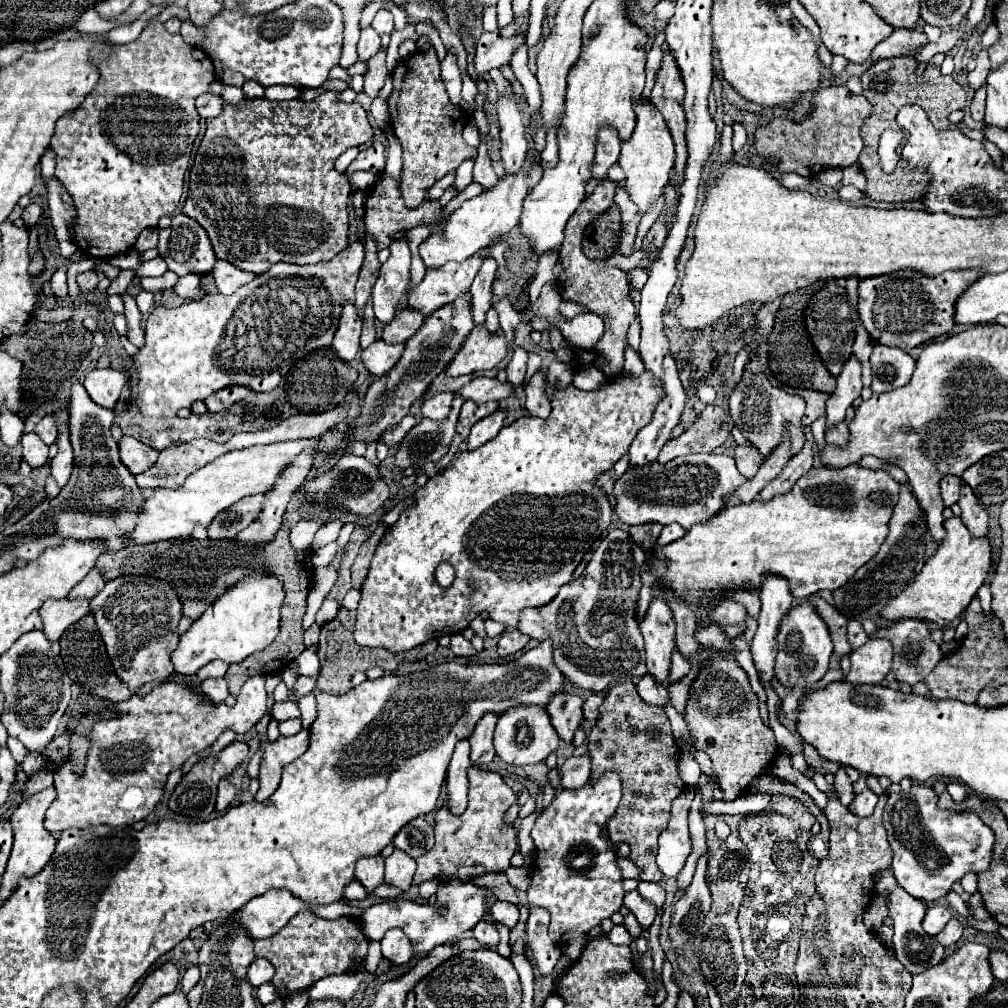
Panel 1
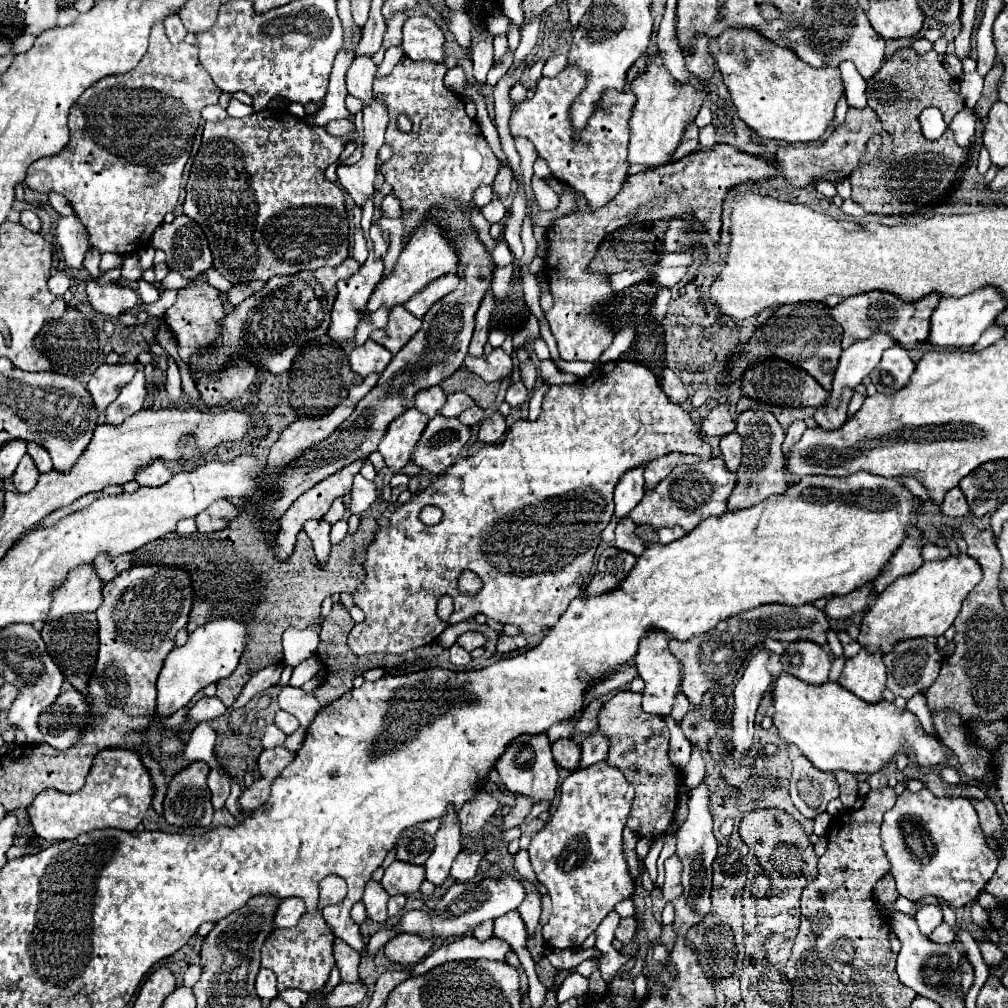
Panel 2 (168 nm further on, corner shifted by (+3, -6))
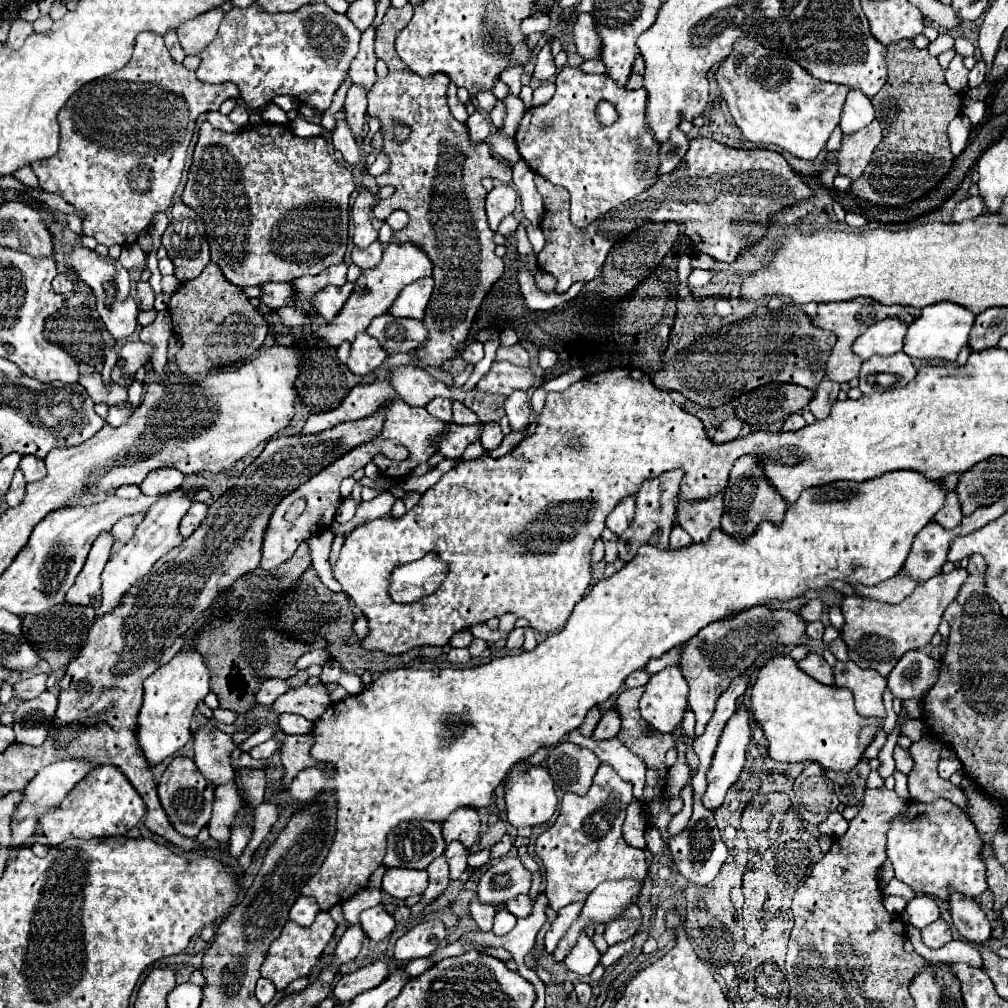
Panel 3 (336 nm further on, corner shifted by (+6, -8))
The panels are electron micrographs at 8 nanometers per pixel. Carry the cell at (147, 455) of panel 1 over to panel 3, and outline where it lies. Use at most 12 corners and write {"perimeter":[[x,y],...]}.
{"perimeter":[[175,468],[149,472],[139,488],[147,496],[179,488],[185,480]]}

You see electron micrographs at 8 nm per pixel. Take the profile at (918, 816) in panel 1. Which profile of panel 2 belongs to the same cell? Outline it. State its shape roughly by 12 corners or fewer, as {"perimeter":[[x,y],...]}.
{"perimeter":[[906,788],[880,838],[898,894],[956,908],[998,866],[974,806]]}

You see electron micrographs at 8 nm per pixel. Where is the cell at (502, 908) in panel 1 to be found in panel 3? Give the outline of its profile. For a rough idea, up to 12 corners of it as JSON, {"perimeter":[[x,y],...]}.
{"perimeter":[[505,908],[497,912],[493,934],[505,936],[517,918]]}

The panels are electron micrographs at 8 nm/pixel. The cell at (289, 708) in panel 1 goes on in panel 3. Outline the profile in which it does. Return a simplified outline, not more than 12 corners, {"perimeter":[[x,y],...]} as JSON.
{"perimeter":[[281,714],[277,726],[285,734],[309,734],[313,722],[297,714]]}

